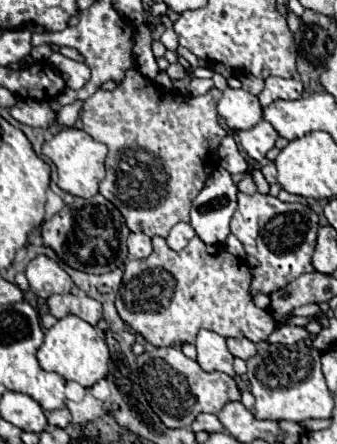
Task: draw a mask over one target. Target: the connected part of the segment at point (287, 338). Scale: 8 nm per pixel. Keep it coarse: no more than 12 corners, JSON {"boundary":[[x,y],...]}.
{"boundary":[[278,326],[268,336],[270,344],[289,346],[310,338],[300,326]]}

